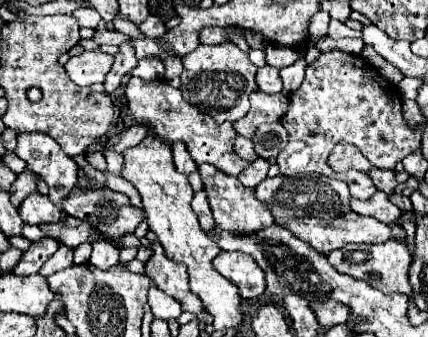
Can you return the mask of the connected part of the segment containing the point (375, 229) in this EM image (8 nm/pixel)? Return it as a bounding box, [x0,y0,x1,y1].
[285,212,407,254]

